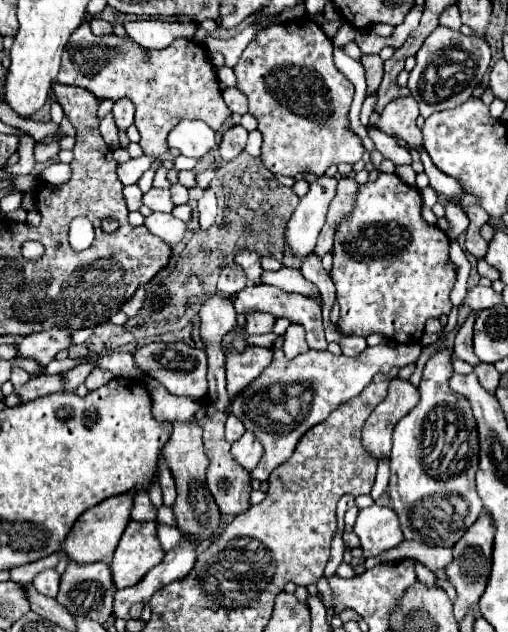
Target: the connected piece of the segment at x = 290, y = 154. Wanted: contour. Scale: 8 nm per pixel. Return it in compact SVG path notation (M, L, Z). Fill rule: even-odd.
M302 19L302 23L298 21L290 21L288 25L272 25L268 27L266 31L258 33L256 39L246 47L246 51L242 53L238 65L234 67L234 73L236 73L236 87L248 97L250 101L250 115L256 117L258 121L258 131L262 133L264 137L264 143L262 143L262 163L266 169L270 169L272 173L278 173L278 175L286 175L286 177L296 177L298 173L314 173L314 175L324 175L324 171L330 167L330 165L338 165L338 163L356 163L362 159L362 155L366 153L364 145L362 145L362 139L348 129L350 121L348 121L348 111L350 111L350 103L352 103L352 97L354 97L354 85L334 67L332 63L332 39L324 35L324 31L320 29L320 25L312 19Z

